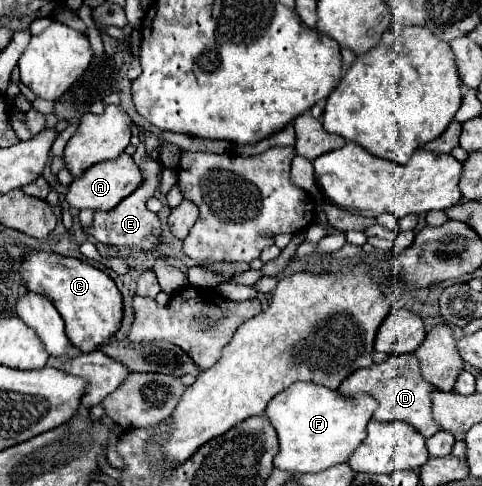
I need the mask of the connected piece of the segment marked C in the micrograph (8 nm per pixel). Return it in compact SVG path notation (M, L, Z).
M28 251L20 265L20 277L26 291L42 293L52 301L66 323L68 339L84 353L106 343L118 331L122 321L122 295L104 271L86 261L48 251Z

